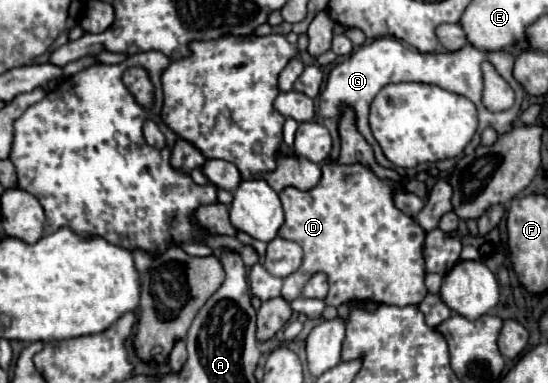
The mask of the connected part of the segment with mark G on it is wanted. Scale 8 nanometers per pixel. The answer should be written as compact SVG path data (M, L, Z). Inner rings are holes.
M381 37L365 43L363 47L359 47L357 51L353 51L343 63L337 63L329 77L327 77L327 85L325 91L321 93L321 105L319 105L319 115L321 115L321 123L327 127L332 137L332 149L329 157L332 161L336 161L340 154L340 137L338 132L339 115L343 107L351 107L355 111L355 127L359 129L359 133L373 145L375 149L375 159L379 165L387 167L387 169L395 169L401 177L407 177L407 171L401 167L395 167L391 161L387 161L387 157L383 155L379 143L375 141L375 137L371 135L369 129L369 105L373 101L373 97L379 93L381 87L389 85L389 83L401 83L401 81L419 81L419 83L433 83L445 91L463 95L467 99L471 99L479 111L479 129L473 137L473 141L467 145L465 153L471 153L477 145L479 145L479 135L485 127L493 127L497 133L507 133L511 129L511 119L515 119L515 115L519 113L521 101L525 97L525 89L523 85L519 85L519 81L515 81L513 77L513 57L511 55L503 55L503 51L495 51L495 53L487 53L487 51L479 51L473 45L465 45L463 49L455 52L445 53L422 53L401 39L394 37ZM489 61L493 63L493 67L497 69L497 73L515 89L515 105L509 111L499 111L499 113L491 113L485 109L485 105L481 103L481 91L483 91L483 71L481 71L481 63Z

